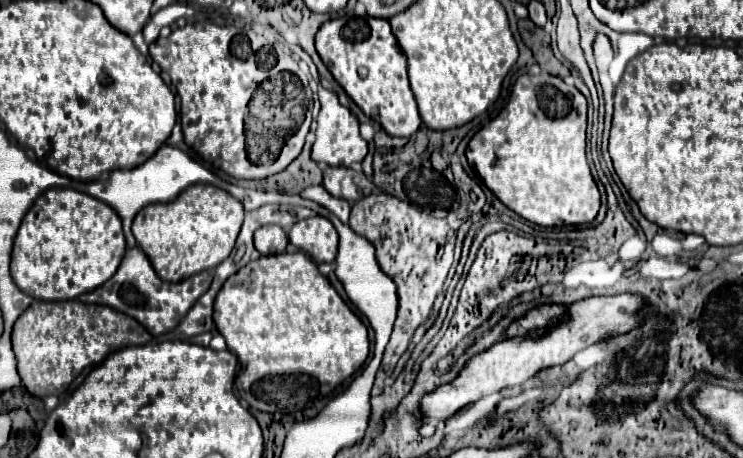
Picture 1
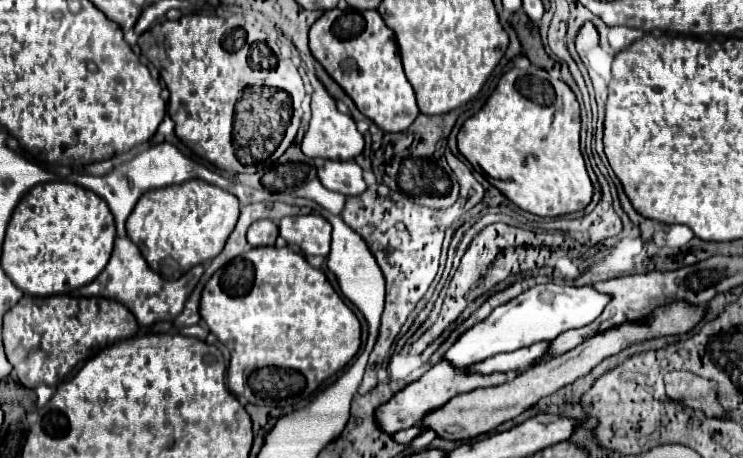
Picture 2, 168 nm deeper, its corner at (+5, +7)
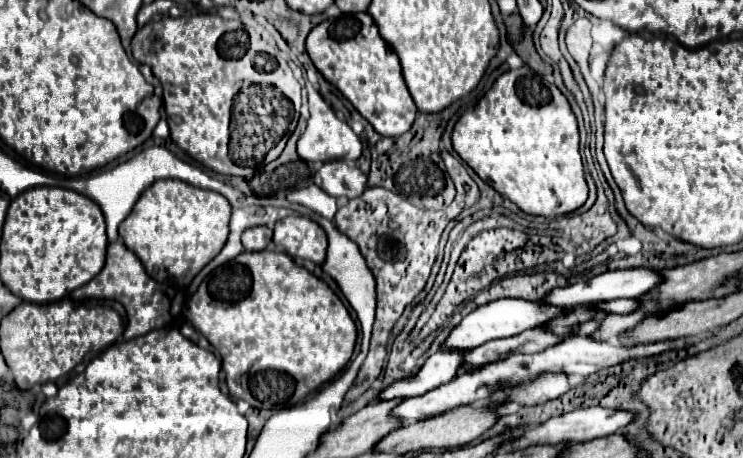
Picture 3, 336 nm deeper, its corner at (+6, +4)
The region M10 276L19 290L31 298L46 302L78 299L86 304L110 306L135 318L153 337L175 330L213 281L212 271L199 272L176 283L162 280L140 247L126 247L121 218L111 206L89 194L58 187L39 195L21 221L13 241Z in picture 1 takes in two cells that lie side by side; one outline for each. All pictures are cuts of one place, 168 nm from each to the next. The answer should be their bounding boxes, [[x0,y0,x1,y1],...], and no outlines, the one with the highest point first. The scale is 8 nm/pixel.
[[10,188,126,301],[78,247,213,337]]

